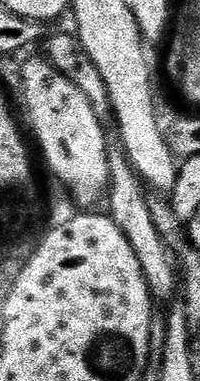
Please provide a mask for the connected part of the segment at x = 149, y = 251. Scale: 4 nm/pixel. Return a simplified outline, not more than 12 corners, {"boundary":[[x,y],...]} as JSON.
{"boundary":[[111,148],[108,216],[124,231],[150,288],[179,288],[175,254],[148,212],[139,178]]}

